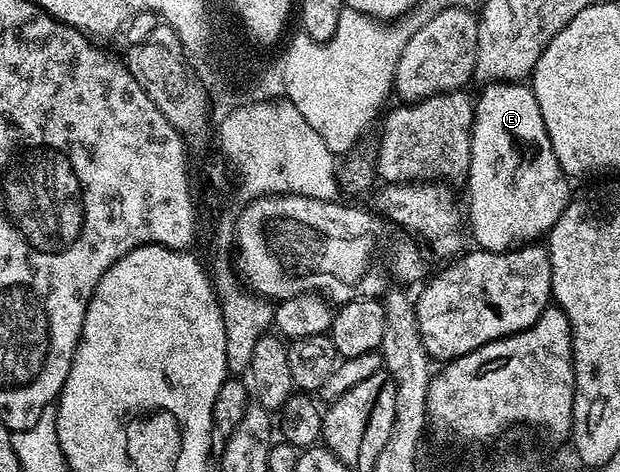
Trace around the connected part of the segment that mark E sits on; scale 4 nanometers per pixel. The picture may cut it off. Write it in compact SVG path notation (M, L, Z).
M495 82L487 84L481 89L482 97L477 97L474 105L474 127L472 128L472 162L470 163L470 216L468 212L468 228L474 231L474 240L479 249L484 252L508 252L511 248L525 246L539 238L545 237L550 229L560 218L560 214L566 208L572 195L571 181L565 172L562 171L560 162L552 150L552 142L548 138L548 130L544 126L544 118L540 114L540 106L534 97L533 87L522 82Z

